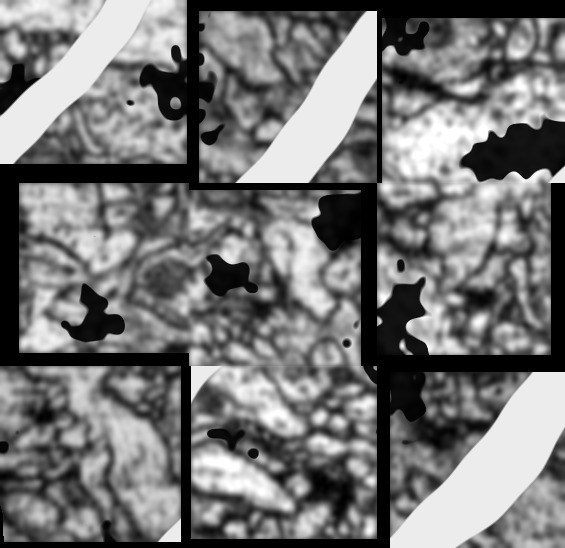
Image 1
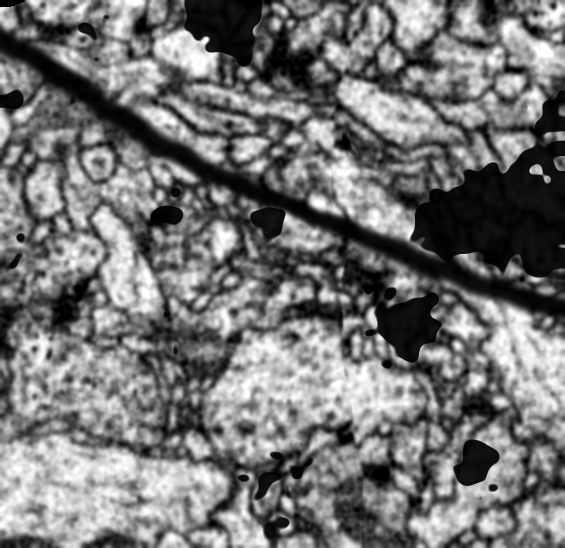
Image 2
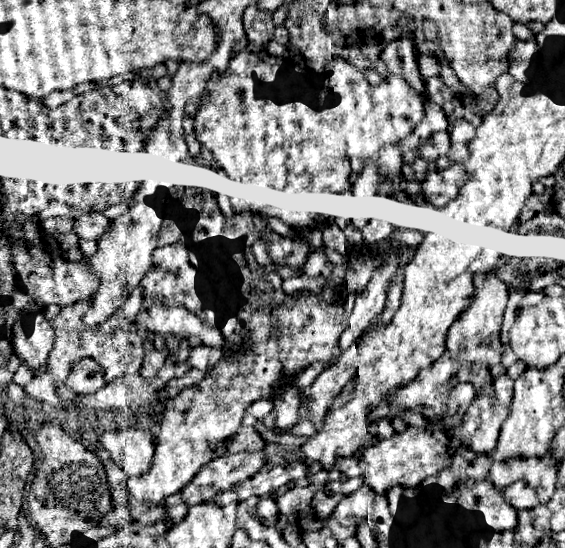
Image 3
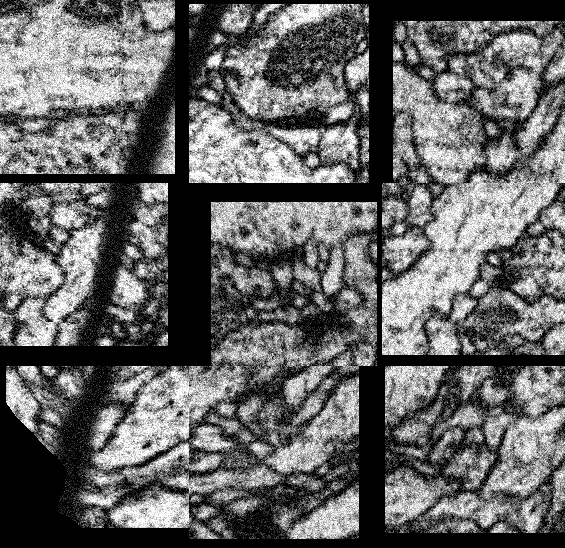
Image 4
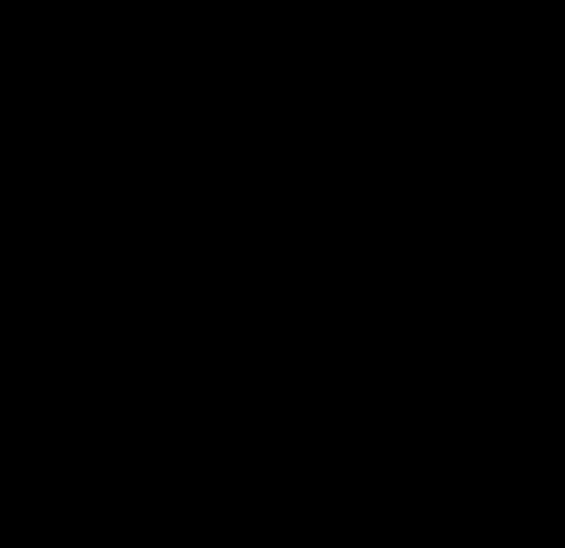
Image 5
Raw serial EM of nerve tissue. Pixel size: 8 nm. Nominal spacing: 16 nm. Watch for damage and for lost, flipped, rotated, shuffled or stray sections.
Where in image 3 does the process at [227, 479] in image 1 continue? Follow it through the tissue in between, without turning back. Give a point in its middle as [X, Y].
[410, 456]

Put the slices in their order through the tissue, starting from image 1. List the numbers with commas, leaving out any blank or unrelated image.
1, 2, 4, 3

